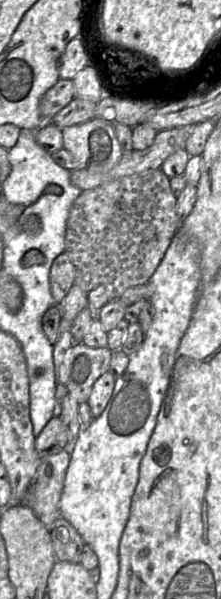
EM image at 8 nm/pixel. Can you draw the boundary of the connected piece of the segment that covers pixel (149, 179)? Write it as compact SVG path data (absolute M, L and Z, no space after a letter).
M160 168L82 191L70 209L65 234L65 253L75 267L74 284L85 293L103 285L108 301L118 300L129 288L149 282L178 229L177 198L171 191L170 179Z

